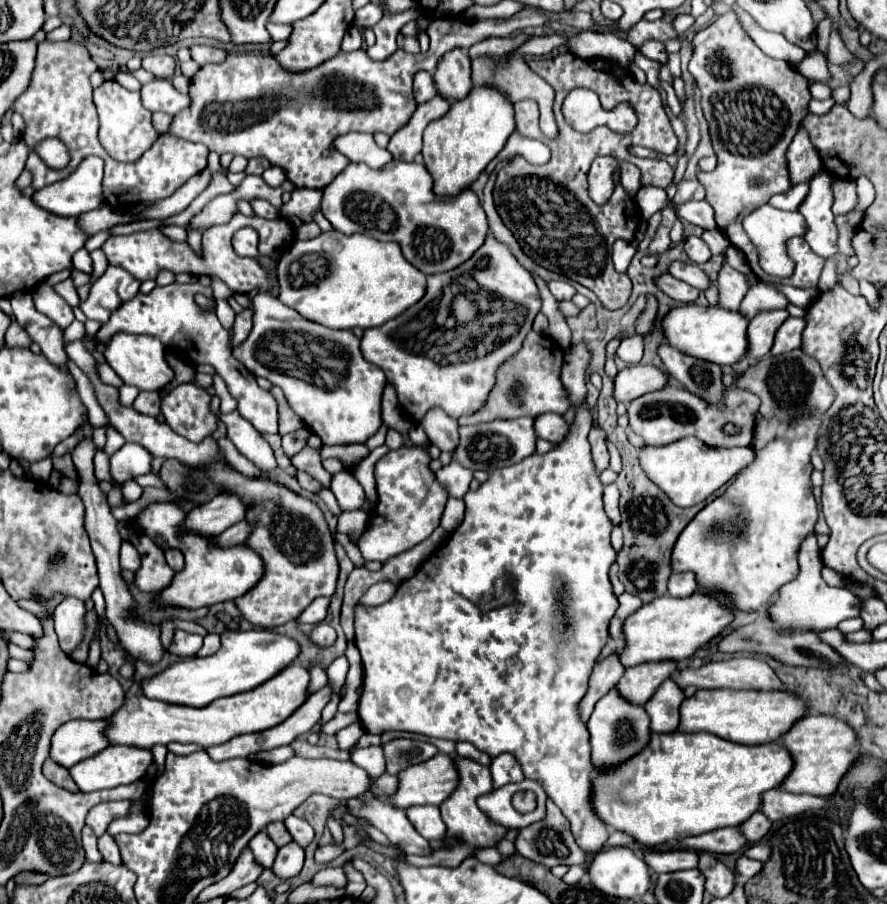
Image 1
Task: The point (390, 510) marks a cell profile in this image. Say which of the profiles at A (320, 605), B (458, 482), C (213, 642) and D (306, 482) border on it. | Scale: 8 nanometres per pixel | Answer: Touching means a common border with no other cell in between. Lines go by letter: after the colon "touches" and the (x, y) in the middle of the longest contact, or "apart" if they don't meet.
A: apart
B: touches (441, 485)
C: apart
D: apart

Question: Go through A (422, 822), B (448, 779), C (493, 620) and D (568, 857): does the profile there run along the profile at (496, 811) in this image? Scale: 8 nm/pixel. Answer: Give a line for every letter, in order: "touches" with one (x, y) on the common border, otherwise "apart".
A: apart
B: apart
C: touches (539, 783)
D: touches (537, 820)

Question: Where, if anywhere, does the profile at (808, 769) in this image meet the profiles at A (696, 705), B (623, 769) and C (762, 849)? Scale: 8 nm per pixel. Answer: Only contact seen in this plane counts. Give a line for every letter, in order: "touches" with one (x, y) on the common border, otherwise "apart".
A: touches (791, 726)
B: touches (790, 758)
C: apart

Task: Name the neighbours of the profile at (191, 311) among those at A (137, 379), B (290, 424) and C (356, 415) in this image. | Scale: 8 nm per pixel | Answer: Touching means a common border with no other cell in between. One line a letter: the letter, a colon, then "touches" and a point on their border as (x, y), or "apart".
A: touches (141, 334)
B: touches (277, 409)
C: touches (242, 363)

